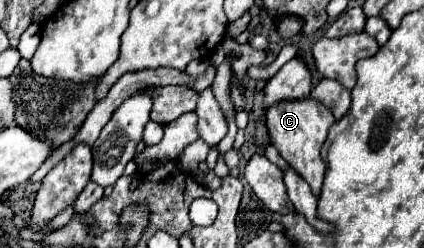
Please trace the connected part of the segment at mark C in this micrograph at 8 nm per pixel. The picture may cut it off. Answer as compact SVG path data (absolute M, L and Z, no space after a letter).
M314 97L294 99L294 101L278 101L276 105L266 109L266 127L270 133L272 145L280 151L280 155L308 181L312 193L318 197L324 181L324 161L320 157L320 147L328 135L330 125L336 121L328 107L324 107Z

